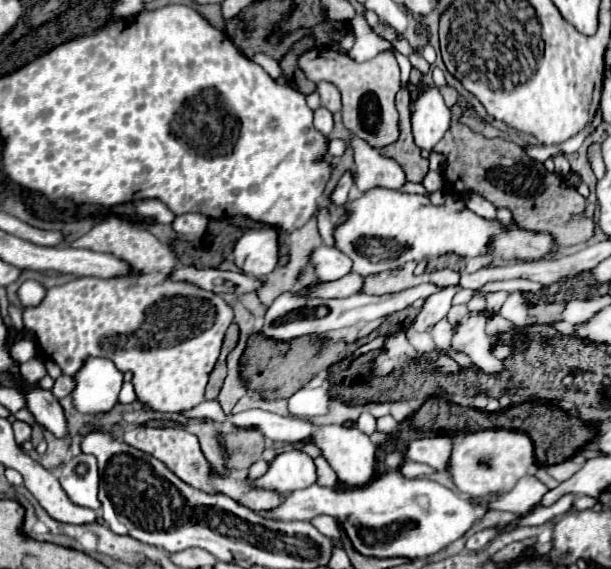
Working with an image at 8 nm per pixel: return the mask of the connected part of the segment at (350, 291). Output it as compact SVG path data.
M349 273L341 279L335 281L319 281L317 285L309 285L309 287L301 287L297 291L297 295L303 291L307 299L313 297L321 297L321 299L341 299L341 297L351 297L355 293L363 291L363 275L357 273Z

